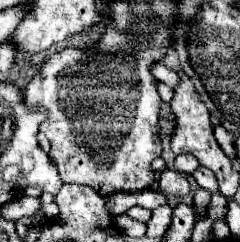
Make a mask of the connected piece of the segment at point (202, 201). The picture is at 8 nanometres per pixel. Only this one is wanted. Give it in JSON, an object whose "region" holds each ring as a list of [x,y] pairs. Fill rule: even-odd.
{"region":[[[202,188],[194,190],[194,204],[200,210],[200,216],[204,216],[206,214],[206,206],[210,204],[210,192],[202,190]]]}

